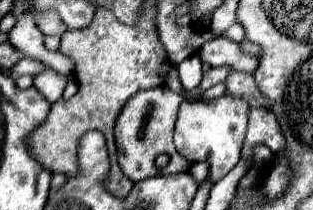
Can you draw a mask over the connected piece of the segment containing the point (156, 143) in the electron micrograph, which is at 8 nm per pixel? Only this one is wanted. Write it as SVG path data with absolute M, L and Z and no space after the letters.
M228 67L210 68L203 74L199 86L192 91L174 93L172 89L160 85L160 87L152 87L148 91L138 91L136 95L132 95L128 99L128 103L122 107L122 111L116 119L116 129L114 129L116 131L116 147L118 147L118 163L128 179L132 179L136 183L136 181L156 175L156 171L158 171L156 159L160 155L168 157L168 163L166 163L168 173L178 173L178 171L190 169L190 163L182 155L178 155L178 151L174 149L174 143L172 143L172 131L174 131L178 107L182 101L186 101L188 98L197 98L212 85L224 81L226 75L228 75Z

